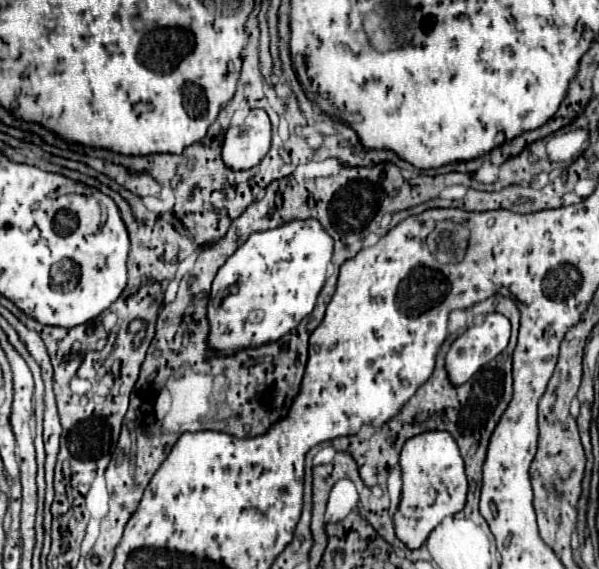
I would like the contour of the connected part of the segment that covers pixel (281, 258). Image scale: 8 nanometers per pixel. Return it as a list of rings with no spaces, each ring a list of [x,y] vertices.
[[[294,219],[276,229],[252,233],[220,267],[212,283],[210,349],[236,353],[236,349],[276,341],[294,329],[316,307],[332,253],[334,239],[316,219]]]

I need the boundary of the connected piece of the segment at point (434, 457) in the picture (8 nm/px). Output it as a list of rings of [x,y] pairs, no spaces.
[[[426,431],[404,443],[400,467],[404,487],[400,505],[394,513],[394,531],[408,549],[418,549],[444,517],[456,515],[464,509],[468,493],[464,459],[458,443],[448,431]]]

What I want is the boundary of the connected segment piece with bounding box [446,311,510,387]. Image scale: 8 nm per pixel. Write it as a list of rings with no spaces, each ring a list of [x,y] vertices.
[[[488,313],[484,315],[484,319],[472,327],[468,327],[448,349],[446,353],[446,373],[448,379],[452,383],[452,387],[460,387],[464,385],[482,365],[490,363],[494,357],[498,357],[510,339],[510,321],[508,317],[504,317],[502,313]]]

